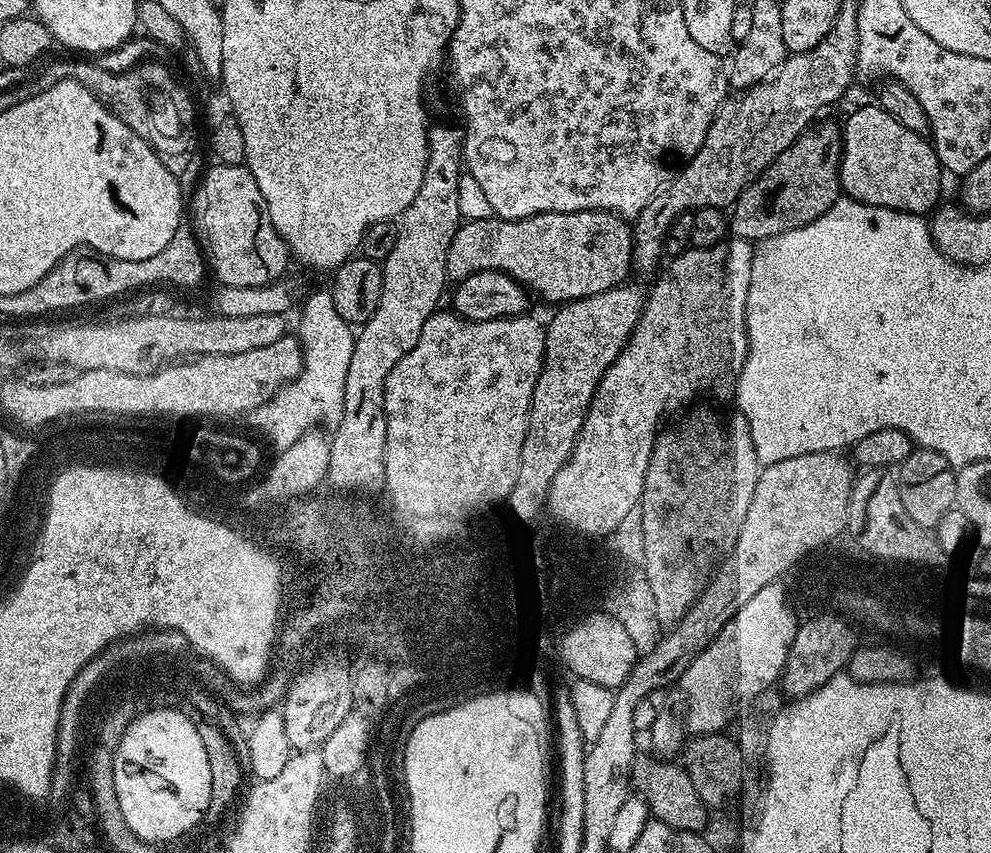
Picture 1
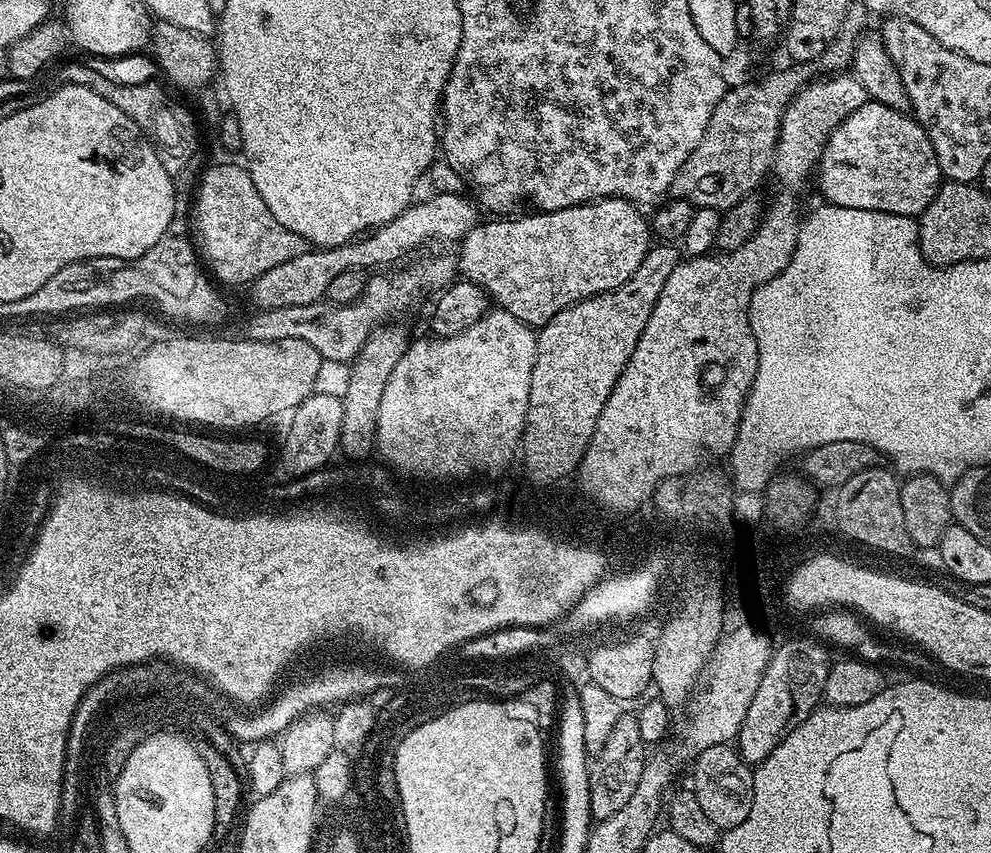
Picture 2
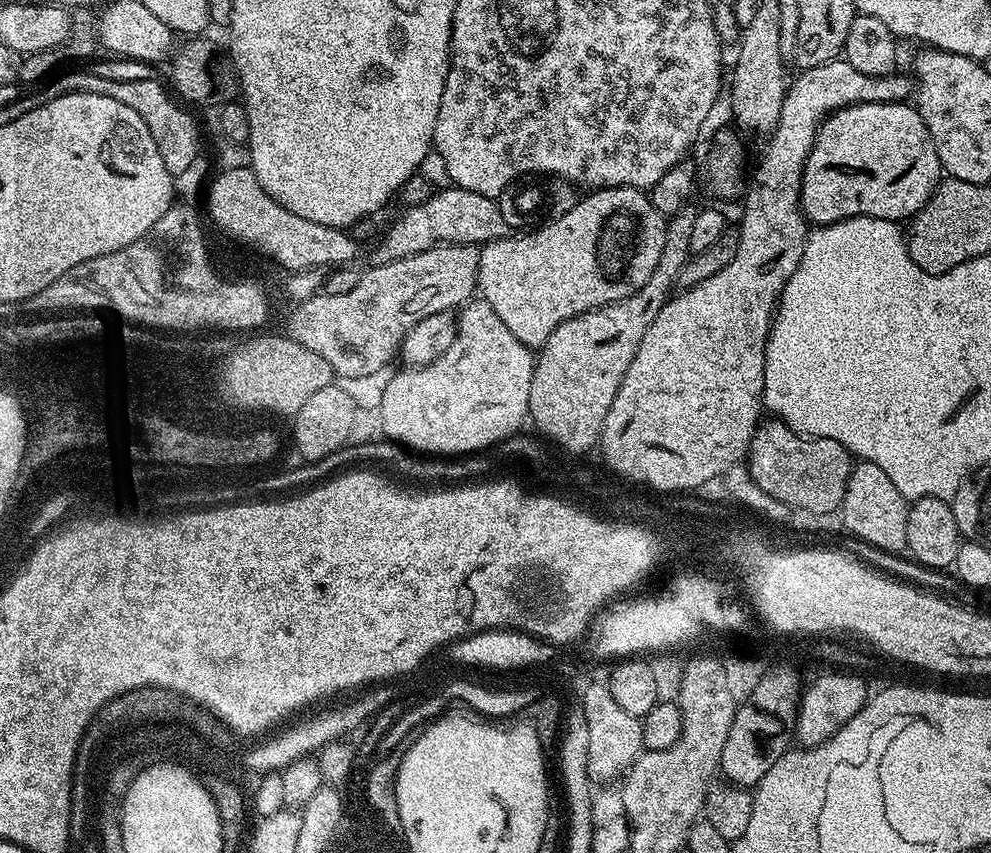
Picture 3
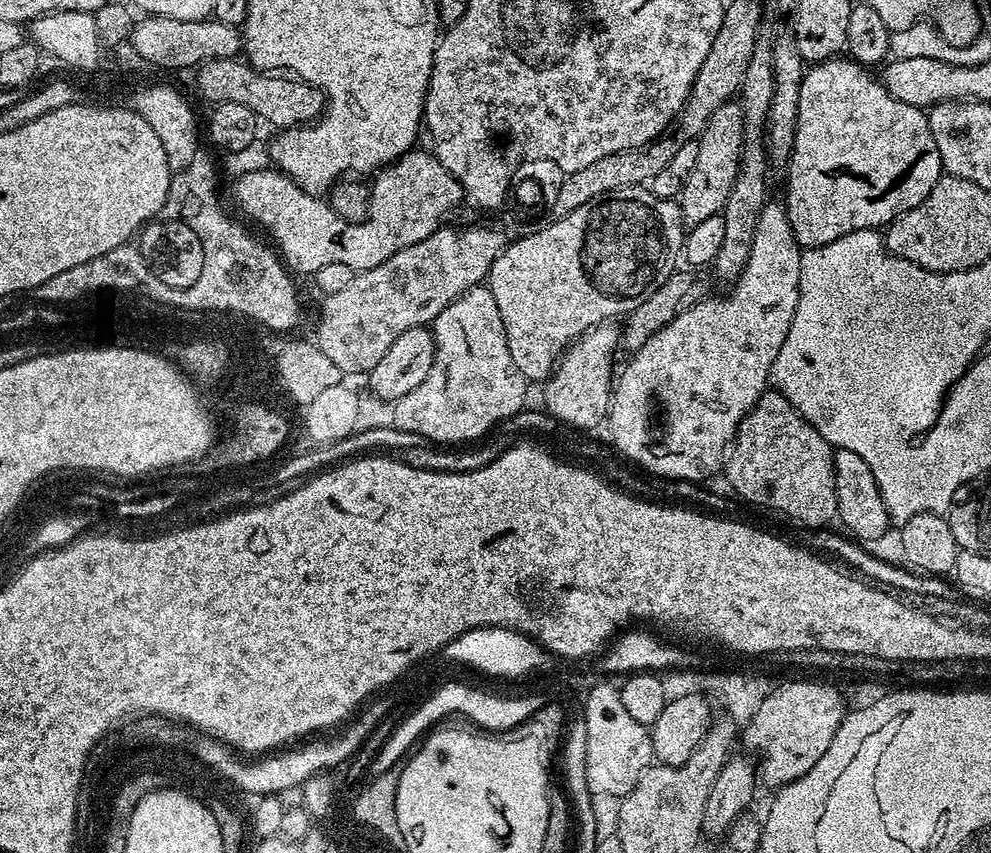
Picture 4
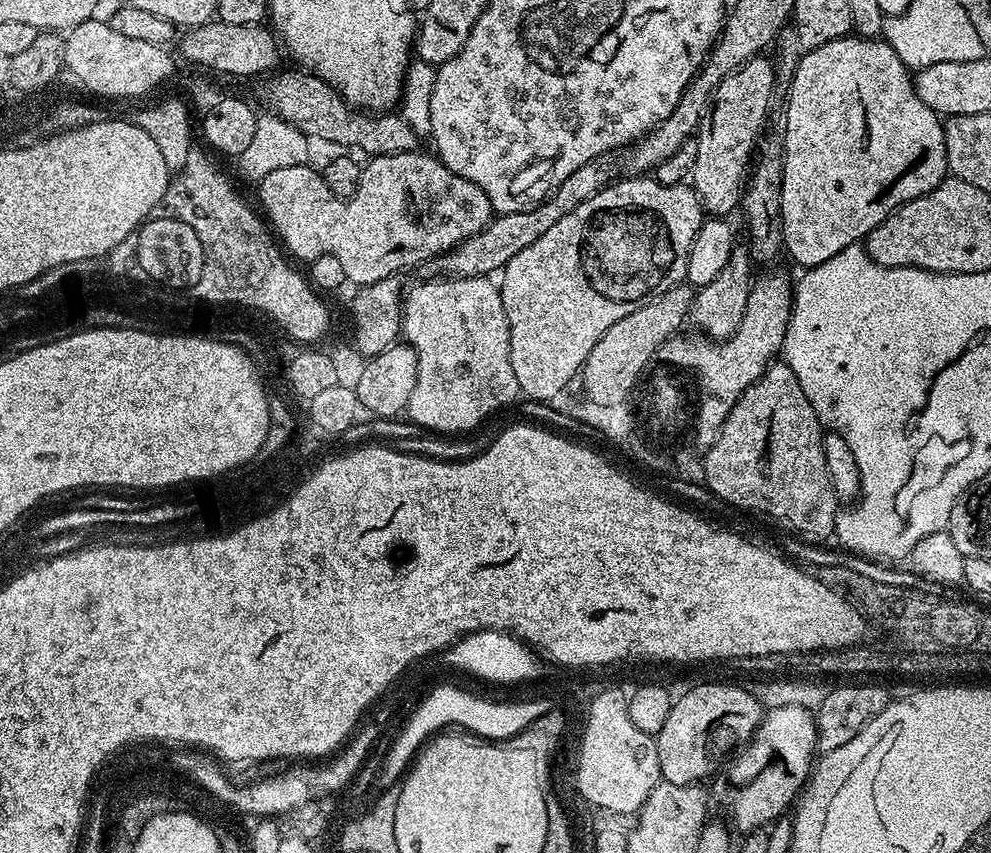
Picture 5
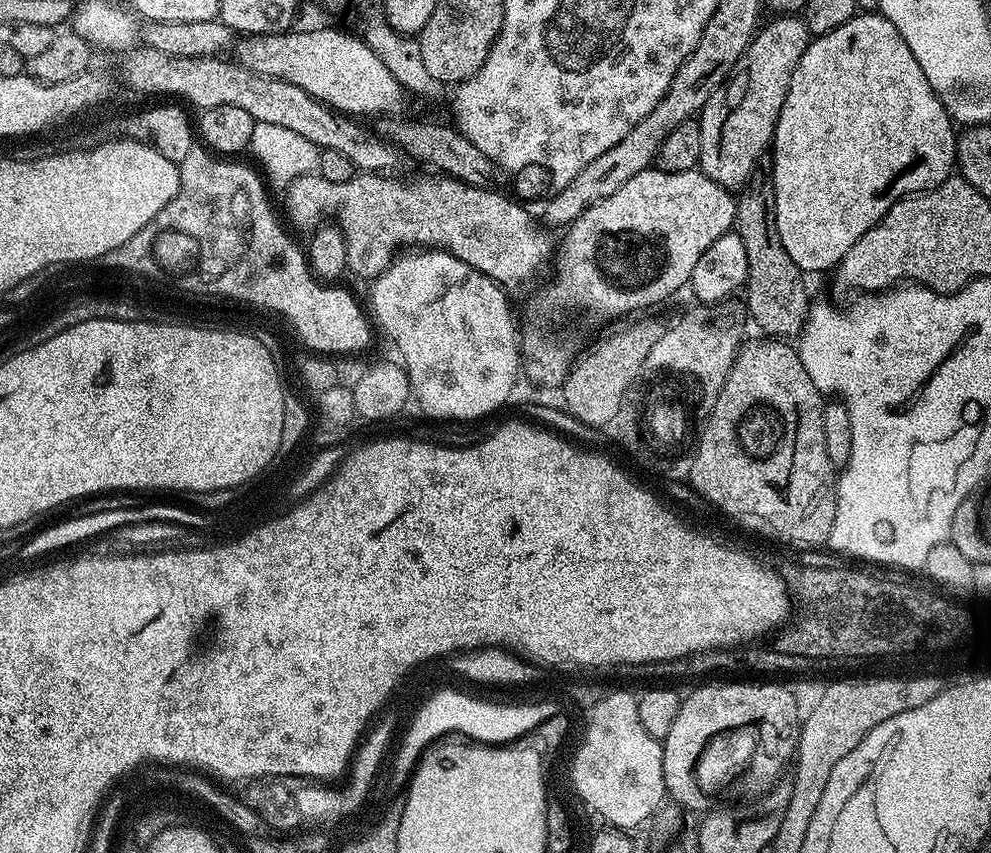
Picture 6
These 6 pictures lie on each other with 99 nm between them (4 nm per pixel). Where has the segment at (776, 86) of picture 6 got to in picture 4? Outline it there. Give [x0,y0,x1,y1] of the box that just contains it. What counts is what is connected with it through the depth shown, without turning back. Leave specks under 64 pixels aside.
[678,102,744,226]

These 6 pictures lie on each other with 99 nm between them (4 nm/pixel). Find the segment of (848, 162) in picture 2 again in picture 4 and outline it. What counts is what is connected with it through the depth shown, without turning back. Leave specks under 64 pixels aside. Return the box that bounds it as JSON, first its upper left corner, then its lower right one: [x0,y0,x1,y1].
[786,58,942,250]

